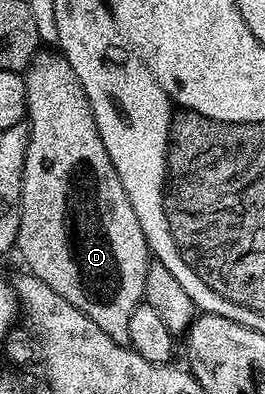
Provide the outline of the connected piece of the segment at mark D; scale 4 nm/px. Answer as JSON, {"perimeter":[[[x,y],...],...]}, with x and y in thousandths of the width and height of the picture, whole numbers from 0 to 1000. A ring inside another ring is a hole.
{"perimeter":[[[151,124],[102,168],[94,183],[102,206],[102,299],[117,335],[109,338],[109,378],[94,388],[87,421],[87,518],[79,520],[79,581],[64,591],[64,647],[87,655],[87,668],[113,695],[132,698],[200,744],[230,744],[279,779],[306,784],[321,805],[336,805],[426,865],[453,876],[487,873],[487,805],[502,805],[502,784],[521,769],[543,766],[540,736],[547,703],[562,675],[562,629],[547,612],[547,591],[532,581],[532,561],[517,561],[517,541],[502,541],[502,520],[487,520],[487,500],[442,449],[442,429],[426,429],[426,409],[411,409],[411,388],[396,388],[396,368],[381,358],[381,338],[366,327],[366,307],[351,297],[351,277],[336,246],[321,236],[321,216],[306,216],[291,185],[275,185],[275,165],[219,127]]]}

